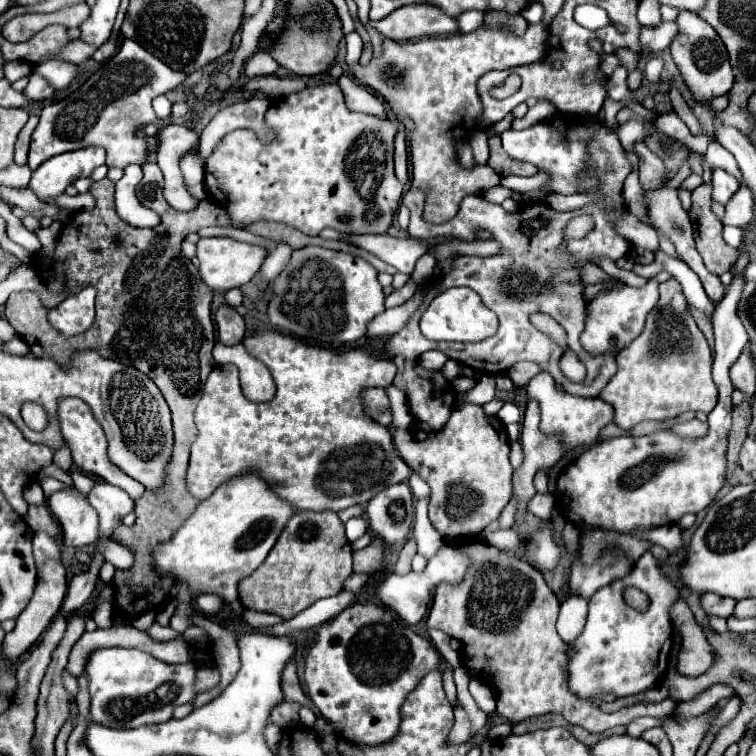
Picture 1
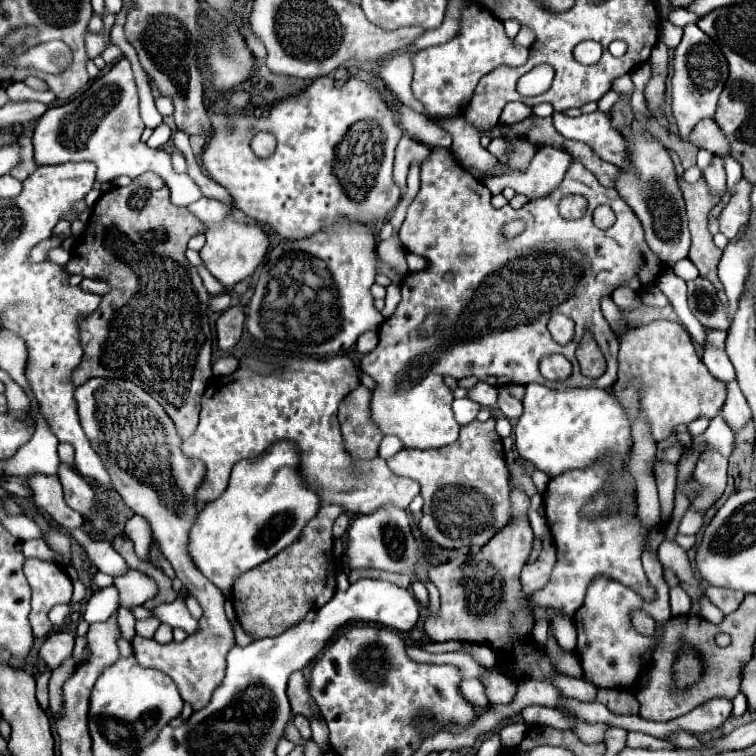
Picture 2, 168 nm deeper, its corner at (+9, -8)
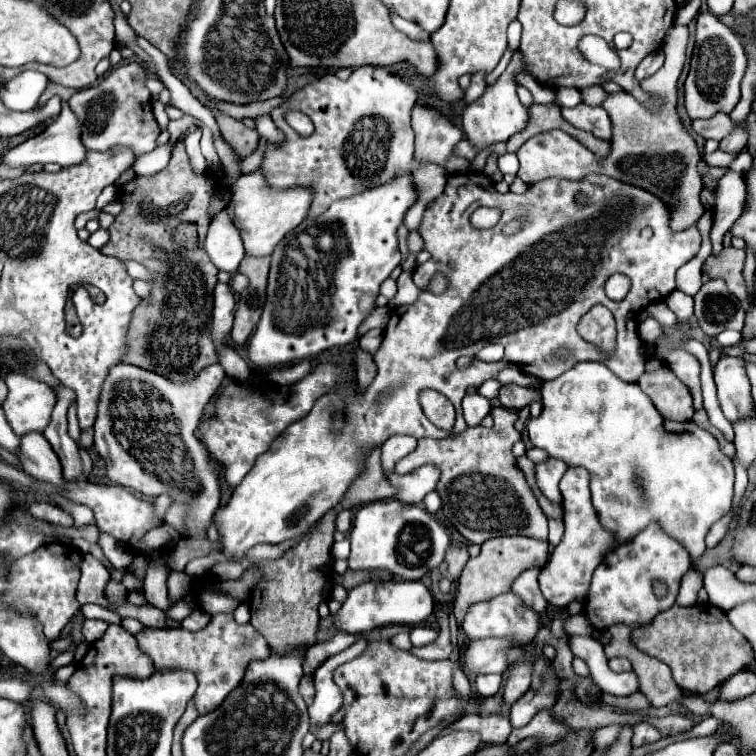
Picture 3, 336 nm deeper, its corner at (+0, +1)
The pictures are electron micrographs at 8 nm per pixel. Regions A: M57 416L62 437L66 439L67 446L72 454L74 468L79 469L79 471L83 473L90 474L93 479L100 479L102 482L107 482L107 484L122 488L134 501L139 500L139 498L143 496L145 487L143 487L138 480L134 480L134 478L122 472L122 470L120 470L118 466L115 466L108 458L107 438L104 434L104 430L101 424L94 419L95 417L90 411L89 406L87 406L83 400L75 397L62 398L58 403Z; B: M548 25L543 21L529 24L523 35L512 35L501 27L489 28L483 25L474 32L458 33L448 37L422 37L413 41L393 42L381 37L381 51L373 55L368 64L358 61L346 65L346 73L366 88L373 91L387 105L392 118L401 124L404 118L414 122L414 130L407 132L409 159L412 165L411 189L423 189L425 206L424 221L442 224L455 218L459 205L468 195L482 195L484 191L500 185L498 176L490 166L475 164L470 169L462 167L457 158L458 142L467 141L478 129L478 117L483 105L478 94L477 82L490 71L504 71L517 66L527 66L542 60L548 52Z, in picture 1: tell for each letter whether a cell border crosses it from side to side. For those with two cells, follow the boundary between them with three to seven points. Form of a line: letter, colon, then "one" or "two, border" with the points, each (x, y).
A: one
B: one

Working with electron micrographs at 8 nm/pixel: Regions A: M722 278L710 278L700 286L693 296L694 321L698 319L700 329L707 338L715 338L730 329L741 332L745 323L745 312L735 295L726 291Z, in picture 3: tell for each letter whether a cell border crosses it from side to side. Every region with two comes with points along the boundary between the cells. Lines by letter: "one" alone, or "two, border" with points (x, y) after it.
A: one

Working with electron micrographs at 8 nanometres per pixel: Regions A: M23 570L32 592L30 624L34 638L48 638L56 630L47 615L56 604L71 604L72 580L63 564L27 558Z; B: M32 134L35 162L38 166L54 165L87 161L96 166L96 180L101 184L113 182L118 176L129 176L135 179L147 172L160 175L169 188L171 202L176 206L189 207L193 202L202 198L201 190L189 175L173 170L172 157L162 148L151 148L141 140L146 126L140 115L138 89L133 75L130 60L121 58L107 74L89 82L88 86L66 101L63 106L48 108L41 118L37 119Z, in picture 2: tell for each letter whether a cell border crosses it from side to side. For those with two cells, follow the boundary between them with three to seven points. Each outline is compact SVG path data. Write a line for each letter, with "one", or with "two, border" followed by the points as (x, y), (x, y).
A: one
B: one

